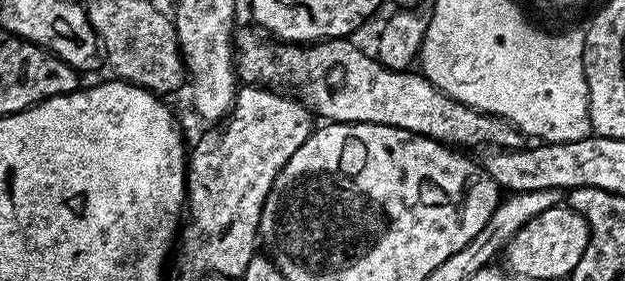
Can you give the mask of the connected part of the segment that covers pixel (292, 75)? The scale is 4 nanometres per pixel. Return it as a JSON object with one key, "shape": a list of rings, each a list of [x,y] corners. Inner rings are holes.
{"shape":[[[250,27],[234,33],[237,78],[246,85],[265,85],[271,89],[281,88],[281,83],[290,83],[289,90],[315,116],[323,115],[323,120],[392,125],[455,149],[482,146],[486,149],[517,149],[523,146],[522,132],[507,119],[478,111],[467,103],[448,97],[417,70],[393,71],[386,68],[373,54],[365,55],[356,44],[350,43],[354,41],[349,38],[299,45],[275,41]]]}

